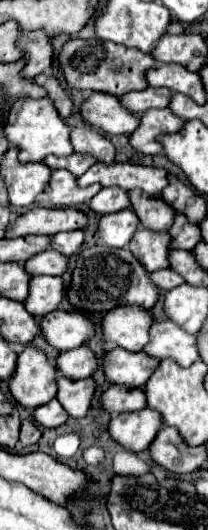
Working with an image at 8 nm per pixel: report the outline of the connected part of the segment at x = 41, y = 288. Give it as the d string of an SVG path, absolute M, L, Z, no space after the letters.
M34 276L30 284L28 302L24 302L24 306L38 318L56 310L64 296L66 288L60 276Z

